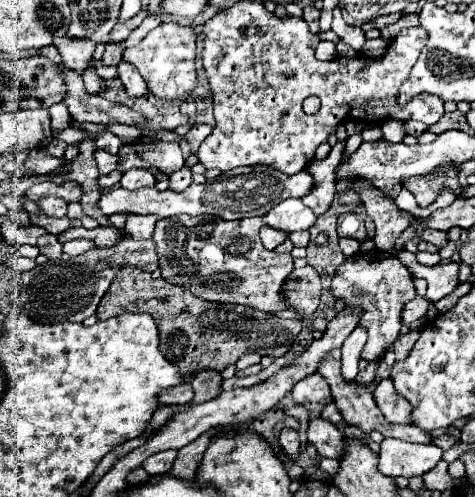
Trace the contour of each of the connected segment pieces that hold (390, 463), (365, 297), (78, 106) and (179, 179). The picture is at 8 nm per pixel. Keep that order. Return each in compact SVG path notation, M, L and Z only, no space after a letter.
M384 438L378 454L378 470L384 476L422 476L442 458L442 448L434 444L410 444L396 438Z
M358 252L346 258L332 276L330 292L336 300L344 302L344 308L362 310L360 326L368 332L368 342L362 350L362 358L372 362L382 356L386 348L390 348L402 332L402 310L404 302L410 302L416 296L414 278L410 270L398 260L398 256L382 258L380 252Z
M62 68L60 74L62 74L66 90L68 90L68 94L64 96L64 106L68 108L74 122L78 122L78 124L80 122L96 122L96 124L142 122L142 116L138 112L134 112L122 104L114 104L100 94L86 92L80 72Z
M186 166L176 170L174 174L170 174L170 188L174 192L182 192L190 184L192 184L192 174L190 174L190 168L186 168Z

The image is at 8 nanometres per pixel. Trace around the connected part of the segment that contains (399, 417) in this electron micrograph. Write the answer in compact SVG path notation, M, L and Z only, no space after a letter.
M384 378L378 382L376 390L374 390L374 400L376 406L382 410L384 418L388 422L396 422L396 424L408 424L408 414L410 414L410 404L396 394L394 384L390 378Z

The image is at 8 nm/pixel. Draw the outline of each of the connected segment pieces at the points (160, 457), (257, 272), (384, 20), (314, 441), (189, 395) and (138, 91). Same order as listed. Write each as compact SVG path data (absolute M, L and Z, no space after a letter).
M168 450L168 452L160 452L160 454L154 454L150 458L146 458L142 462L142 468L150 474L150 476L156 476L156 474L166 474L170 468L172 468L172 462L176 460L176 450Z
M182 214L158 220L152 240L156 242L162 278L192 290L192 294L208 302L244 304L262 312L284 310L280 290L294 268L292 256L266 250L258 238L258 228L262 226L262 218L226 222Z
M404 11L397 12L387 16L379 16L373 21L364 23L361 26L361 28L363 29L364 32L367 32L368 30L374 29L374 28L381 30L382 28L397 22L403 16L403 13Z
M310 418L306 436L308 436L308 442L318 450L318 456L340 458L342 446L344 446L344 442L342 442L344 436L328 420L324 420L324 418Z
M182 382L180 386L172 386L172 390L164 390L164 394L160 394L160 402L162 404L186 404L194 398L194 390L192 390L192 382Z
M124 60L118 62L118 78L122 80L122 84L130 96L142 96L148 92L144 78L130 62L124 62Z

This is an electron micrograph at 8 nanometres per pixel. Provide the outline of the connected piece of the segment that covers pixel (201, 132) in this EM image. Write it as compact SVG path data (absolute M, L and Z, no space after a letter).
M194 124L194 126L192 126L192 130L184 136L184 138L188 140L190 148L192 148L192 154L198 152L198 146L202 144L202 140L204 140L210 132L212 132L212 128L210 128L208 124Z

